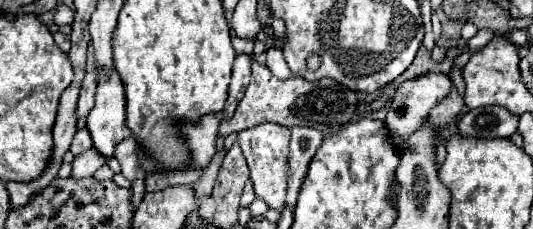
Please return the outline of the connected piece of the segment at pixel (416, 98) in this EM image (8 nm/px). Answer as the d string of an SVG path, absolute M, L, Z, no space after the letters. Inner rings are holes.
M428 73L418 79L404 81L392 103L386 117L386 125L400 139L400 147L408 141L412 131L428 117L430 109L436 107L450 91L452 81L442 73Z

